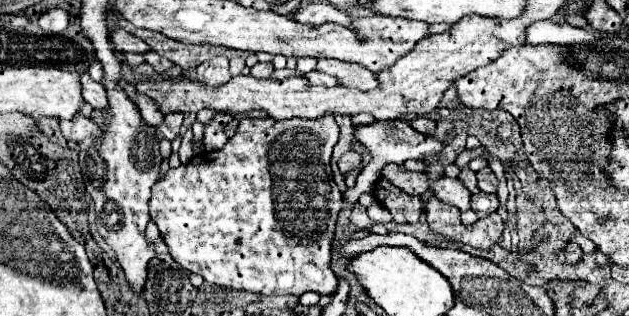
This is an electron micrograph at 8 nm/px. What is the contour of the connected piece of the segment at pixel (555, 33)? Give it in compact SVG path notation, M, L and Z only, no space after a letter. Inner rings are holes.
M535 21L527 27L527 41L531 45L573 45L573 43L593 43L597 35L585 29L571 27L569 23Z

